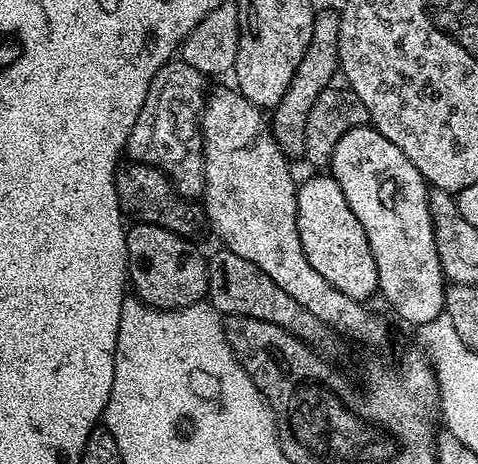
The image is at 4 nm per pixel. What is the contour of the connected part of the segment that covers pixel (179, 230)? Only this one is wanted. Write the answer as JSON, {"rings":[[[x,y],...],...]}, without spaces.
{"rings":[[[124,162],[115,172],[115,188],[119,208],[128,220],[164,227],[184,237],[195,237],[199,226],[204,226],[205,212],[202,206],[190,198],[180,196],[169,176],[149,164]]]}

